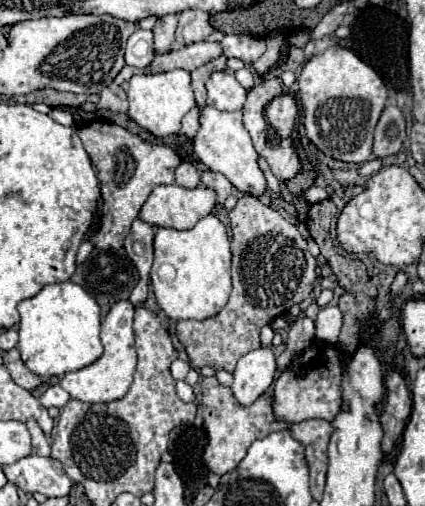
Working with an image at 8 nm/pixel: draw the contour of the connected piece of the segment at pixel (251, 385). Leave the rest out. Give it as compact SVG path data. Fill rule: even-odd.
M260 347L256 351L246 353L236 369L234 383L230 385L234 397L242 405L252 405L274 381L276 377L276 357L272 349Z

